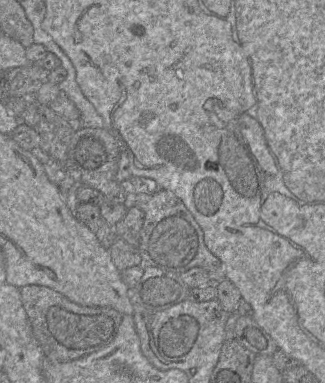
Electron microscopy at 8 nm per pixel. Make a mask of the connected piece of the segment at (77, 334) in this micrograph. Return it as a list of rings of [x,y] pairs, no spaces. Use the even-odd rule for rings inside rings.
[[[43,285],[24,286],[20,288],[20,294],[33,334],[46,361],[68,362],[103,349],[115,338],[123,317],[123,314],[111,307],[76,304]]]

